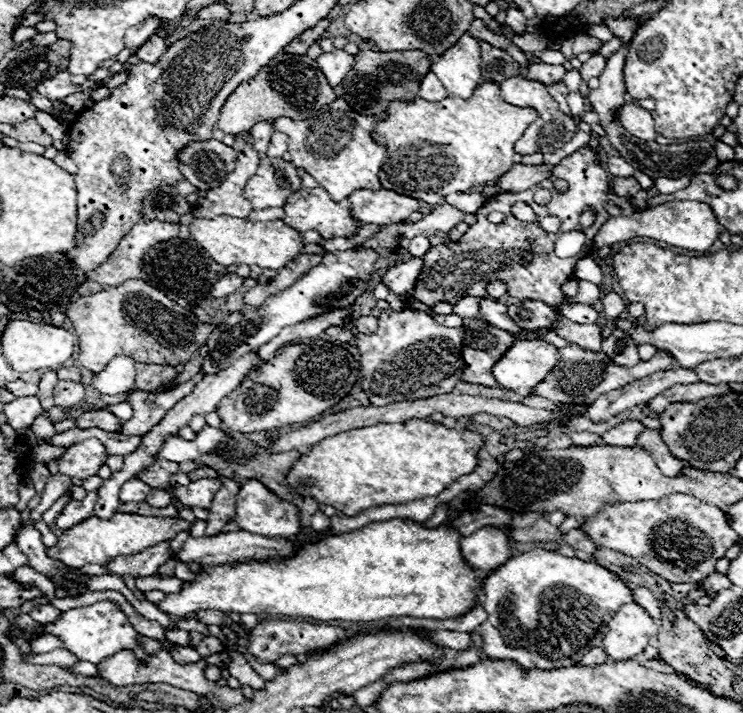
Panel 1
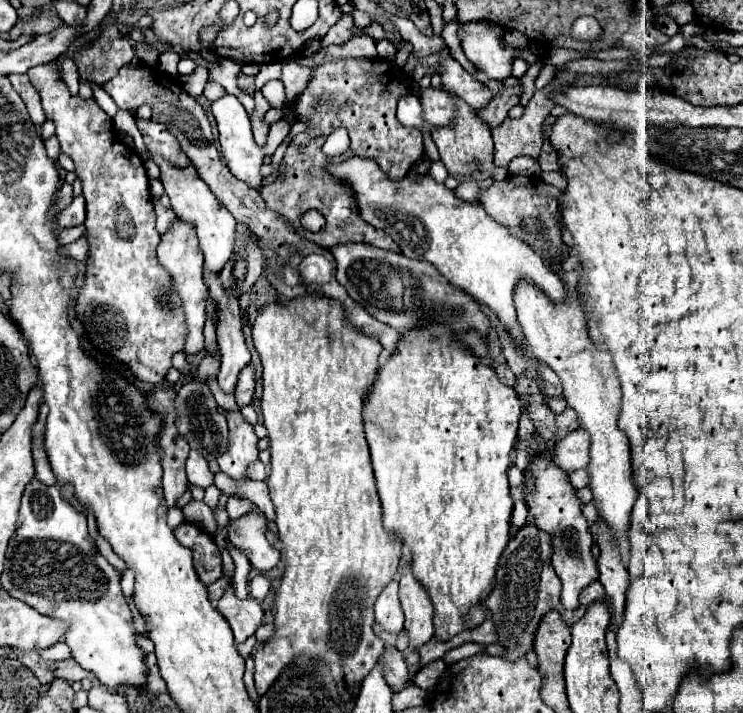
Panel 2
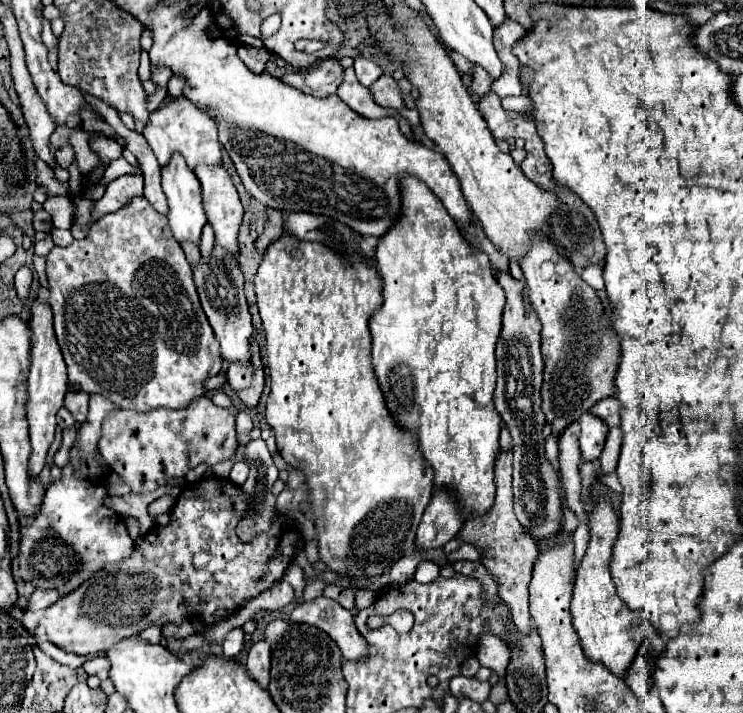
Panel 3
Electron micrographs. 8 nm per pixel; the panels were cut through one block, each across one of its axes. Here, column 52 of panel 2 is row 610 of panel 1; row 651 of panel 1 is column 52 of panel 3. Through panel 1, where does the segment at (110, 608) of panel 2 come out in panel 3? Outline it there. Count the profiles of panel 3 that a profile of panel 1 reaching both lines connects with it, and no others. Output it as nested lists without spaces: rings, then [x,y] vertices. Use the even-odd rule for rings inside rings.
[[[98,394],[90,396],[88,418],[80,426],[76,450],[70,452],[70,464],[62,468],[62,478],[46,488],[44,502],[20,540],[18,574],[34,588],[54,588],[60,592],[60,596],[66,596],[84,584],[92,574],[108,564],[118,564],[134,550],[122,518],[102,506],[102,498],[106,496],[106,474],[94,462],[102,420],[110,410],[116,408],[118,406]]]

